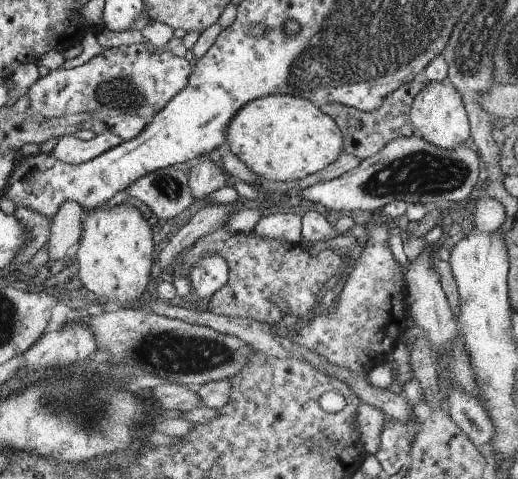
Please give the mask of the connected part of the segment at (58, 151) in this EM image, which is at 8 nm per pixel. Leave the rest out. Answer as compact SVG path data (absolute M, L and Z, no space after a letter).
M100 133L88 141L80 141L74 135L61 136L49 155L54 159L68 163L68 165L79 165L91 161L94 157L108 152L110 149L120 145L122 139L114 136L114 133Z

